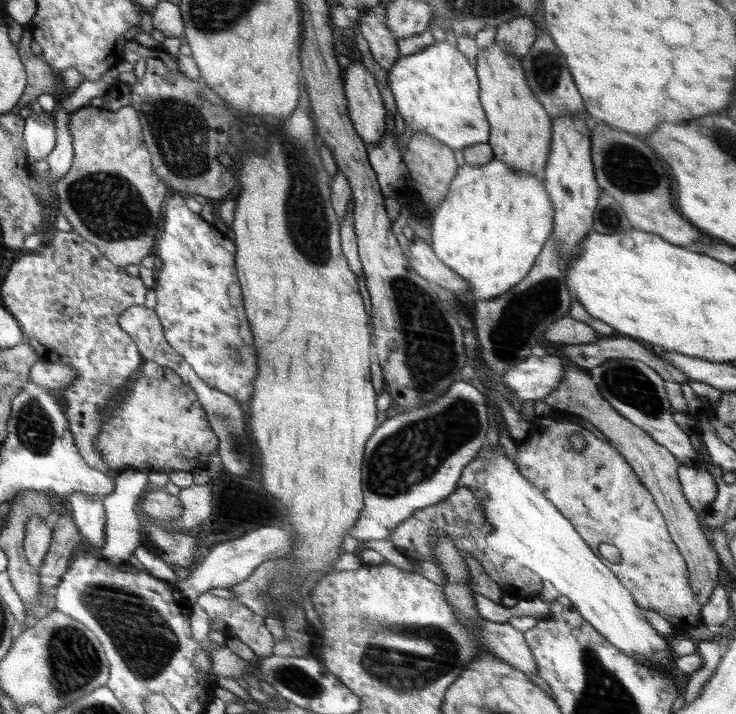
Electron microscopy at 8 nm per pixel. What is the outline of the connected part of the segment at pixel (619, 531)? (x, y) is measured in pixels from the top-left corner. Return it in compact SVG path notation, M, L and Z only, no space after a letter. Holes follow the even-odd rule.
M548 416L536 417L525 439L517 444L517 467L522 476L543 490L543 495L575 526L593 553L600 556L598 546L602 542L618 548L619 563L606 559L603 562L631 592L639 607L654 610L673 625L695 627L703 623L685 560L671 539L666 521L651 493L620 453L567 417L557 421ZM574 434L583 435L585 447L568 447Z

